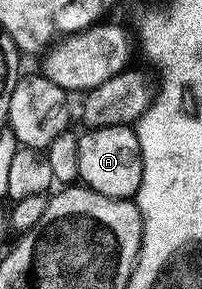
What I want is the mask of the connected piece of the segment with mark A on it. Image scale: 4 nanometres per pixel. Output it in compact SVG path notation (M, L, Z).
M107 125L88 128L84 137L78 138L79 176L86 188L110 197L134 198L143 178L143 152L134 128L126 125Z

